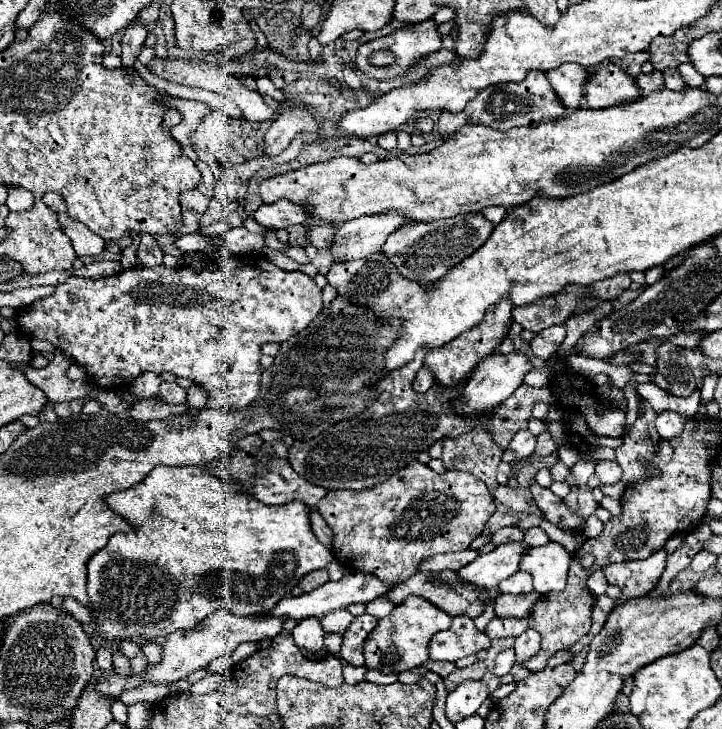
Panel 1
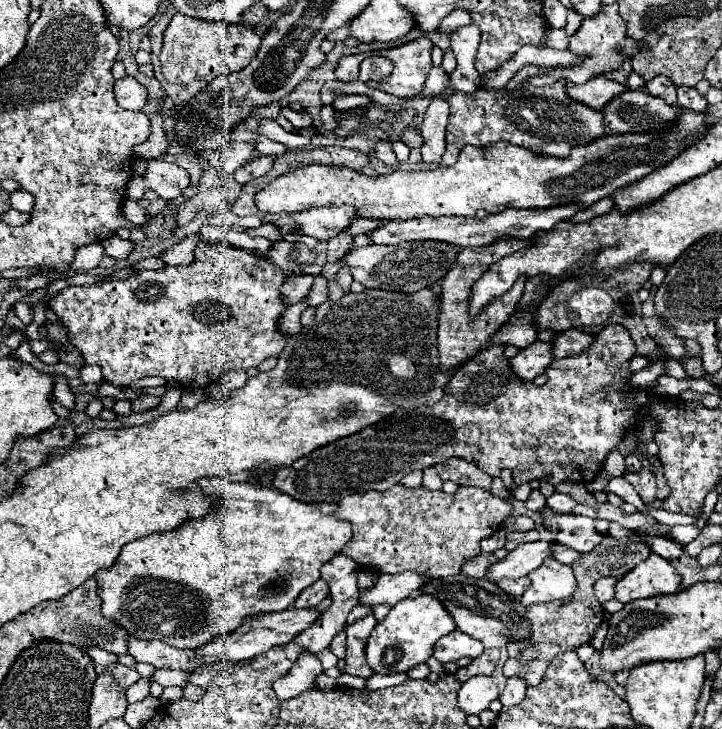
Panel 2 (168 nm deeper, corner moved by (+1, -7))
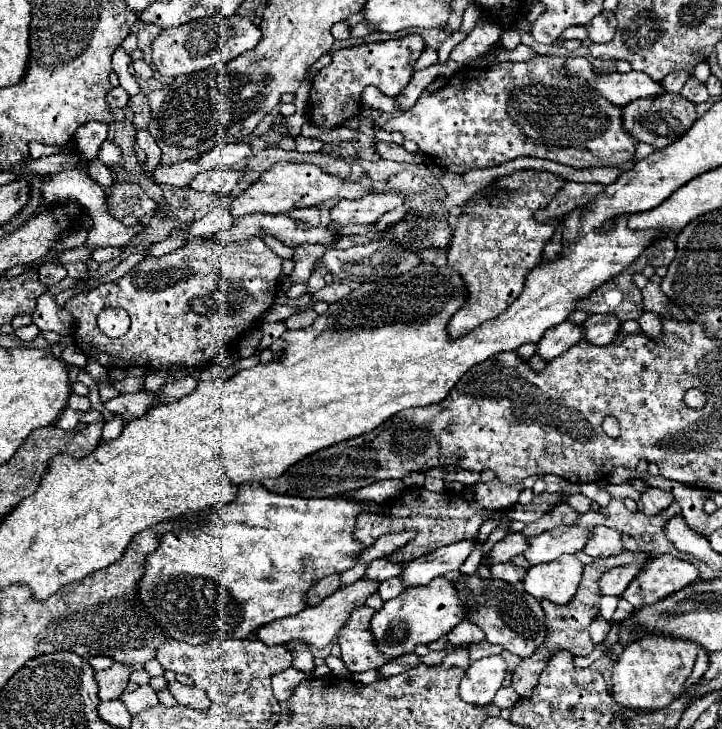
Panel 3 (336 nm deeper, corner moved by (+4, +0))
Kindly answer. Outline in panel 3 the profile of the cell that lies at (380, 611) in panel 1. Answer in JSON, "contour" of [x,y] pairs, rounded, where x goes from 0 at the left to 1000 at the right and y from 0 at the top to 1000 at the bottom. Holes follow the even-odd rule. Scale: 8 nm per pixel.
{"contour":[[[542,791],[542,794],[530,797],[530,800],[528,800],[528,805],[525,805],[525,816],[528,816],[528,822],[530,822],[530,824],[536,824],[536,822],[542,822],[542,819],[555,816],[555,811],[561,811],[561,802],[555,800],[555,794],[553,794],[553,791]]]}

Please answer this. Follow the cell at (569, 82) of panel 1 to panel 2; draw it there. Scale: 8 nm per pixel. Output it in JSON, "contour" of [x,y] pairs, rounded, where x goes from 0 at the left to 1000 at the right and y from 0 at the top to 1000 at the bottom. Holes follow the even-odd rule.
{"contour":[[[839,104],[817,107],[809,115],[784,112],[787,132],[792,137],[798,137],[798,140],[814,145],[814,148],[820,148],[820,151],[834,151],[837,143],[842,143],[842,137],[853,134],[853,129],[859,129],[864,123],[867,123],[867,118],[861,118],[856,112],[848,112]]]}

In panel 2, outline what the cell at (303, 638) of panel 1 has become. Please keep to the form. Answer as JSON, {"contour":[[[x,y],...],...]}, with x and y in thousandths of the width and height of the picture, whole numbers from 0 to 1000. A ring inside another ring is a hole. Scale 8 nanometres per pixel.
{"contour":[[[421,892],[421,894],[416,894],[404,919],[399,922],[399,930],[388,930],[380,936],[380,949],[388,960],[407,957],[416,949],[432,944],[435,930],[440,925],[446,925],[446,911],[443,911],[440,900]]]}

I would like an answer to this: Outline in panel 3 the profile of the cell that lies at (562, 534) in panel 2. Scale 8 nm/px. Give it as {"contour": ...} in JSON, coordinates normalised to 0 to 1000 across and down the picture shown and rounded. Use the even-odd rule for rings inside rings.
{"contour":[[[821,723],[821,739],[810,748],[810,759],[819,764],[846,764],[866,756],[860,745],[860,734],[843,723]]]}

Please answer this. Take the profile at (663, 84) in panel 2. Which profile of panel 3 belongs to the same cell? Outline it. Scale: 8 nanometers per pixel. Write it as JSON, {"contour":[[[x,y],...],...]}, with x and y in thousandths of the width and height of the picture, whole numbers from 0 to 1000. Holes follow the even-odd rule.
{"contour":[[[935,97],[935,100],[927,100],[927,103],[916,111],[916,117],[921,119],[924,128],[940,128],[943,119],[949,117],[949,111],[952,111],[954,106],[957,106],[957,103],[954,103],[952,97]]]}

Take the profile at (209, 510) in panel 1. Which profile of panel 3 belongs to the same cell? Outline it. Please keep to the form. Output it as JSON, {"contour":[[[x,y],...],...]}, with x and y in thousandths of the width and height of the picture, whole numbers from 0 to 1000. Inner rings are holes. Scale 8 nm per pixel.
{"contour":[[[342,663],[320,693],[284,704],[281,720],[226,734],[220,753],[201,770],[193,822],[229,868],[245,879],[276,885],[289,877],[342,877],[359,860],[420,838],[425,833],[422,819],[442,794],[494,775],[494,764],[508,750],[489,737],[489,728],[494,706],[506,695],[514,704],[530,701],[519,687],[486,687],[481,682],[406,684],[403,679],[378,679],[359,663]]]}

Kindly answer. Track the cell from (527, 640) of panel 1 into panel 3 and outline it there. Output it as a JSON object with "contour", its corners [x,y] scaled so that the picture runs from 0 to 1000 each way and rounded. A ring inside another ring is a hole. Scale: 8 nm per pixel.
{"contour":[[[694,942],[683,959],[691,973],[708,973],[719,962],[719,953],[708,942]]]}

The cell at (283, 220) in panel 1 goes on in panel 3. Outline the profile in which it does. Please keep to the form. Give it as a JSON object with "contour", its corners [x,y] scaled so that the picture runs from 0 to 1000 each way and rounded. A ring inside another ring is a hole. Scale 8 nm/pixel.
{"contour":[[[536,262],[536,265],[514,265],[500,273],[472,273],[458,287],[458,306],[467,309],[483,309],[483,306],[500,306],[514,309],[519,306],[530,292],[547,287],[561,273],[553,265]]]}

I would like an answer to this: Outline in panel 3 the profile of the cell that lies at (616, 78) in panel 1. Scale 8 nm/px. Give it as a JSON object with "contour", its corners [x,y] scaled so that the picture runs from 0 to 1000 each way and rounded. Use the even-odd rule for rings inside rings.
{"contour":[[[932,128],[913,130],[910,136],[888,136],[882,141],[871,141],[871,147],[863,150],[863,166],[871,185],[880,188],[882,193],[904,199],[907,204],[918,204],[932,193],[938,193],[940,188],[946,188],[957,177],[965,160],[968,158],[963,152],[963,144],[952,139],[946,130],[932,130]]]}

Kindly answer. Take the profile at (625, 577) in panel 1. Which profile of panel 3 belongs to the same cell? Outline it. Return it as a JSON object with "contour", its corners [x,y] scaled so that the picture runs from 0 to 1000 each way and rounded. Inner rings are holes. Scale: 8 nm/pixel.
{"contour":[[[916,761],[896,772],[893,783],[888,783],[888,789],[866,808],[860,819],[885,835],[907,830],[913,822],[921,822],[968,794],[971,786],[960,772],[932,761]]]}

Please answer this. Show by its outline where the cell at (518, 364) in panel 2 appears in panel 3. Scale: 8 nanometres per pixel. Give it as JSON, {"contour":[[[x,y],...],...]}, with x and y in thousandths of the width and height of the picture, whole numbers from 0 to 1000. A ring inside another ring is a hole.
{"contour":[[[780,440],[771,449],[763,449],[755,454],[749,468],[744,471],[744,487],[749,487],[755,495],[763,495],[783,484],[788,476],[802,471],[807,465],[807,446],[796,446],[791,440]]]}

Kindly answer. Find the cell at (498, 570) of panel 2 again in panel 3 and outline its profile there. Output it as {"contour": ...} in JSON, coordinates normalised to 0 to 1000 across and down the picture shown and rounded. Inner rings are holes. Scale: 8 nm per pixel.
{"contour":[[[774,720],[744,737],[735,737],[733,756],[727,759],[727,764],[733,767],[735,775],[763,772],[771,764],[777,764],[780,759],[794,761],[794,759],[807,756],[807,750],[816,739],[819,739],[819,728],[810,723]]]}

